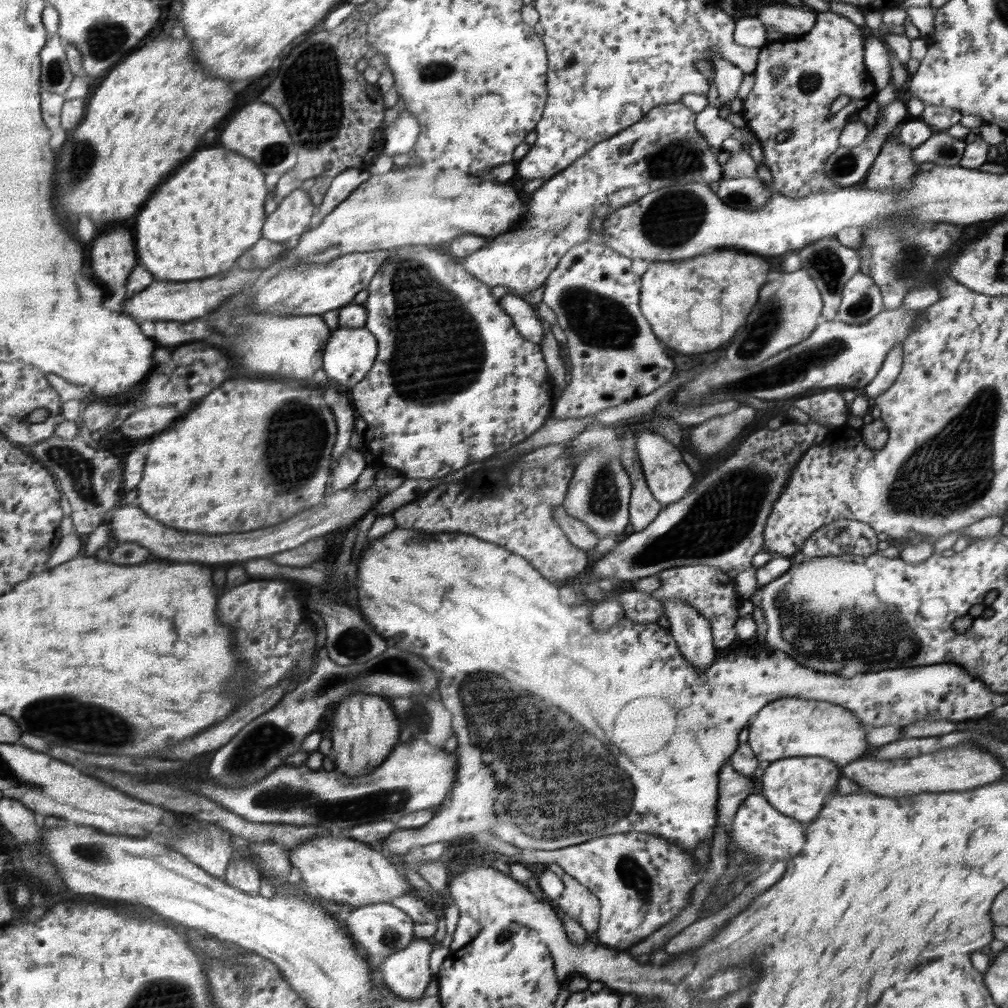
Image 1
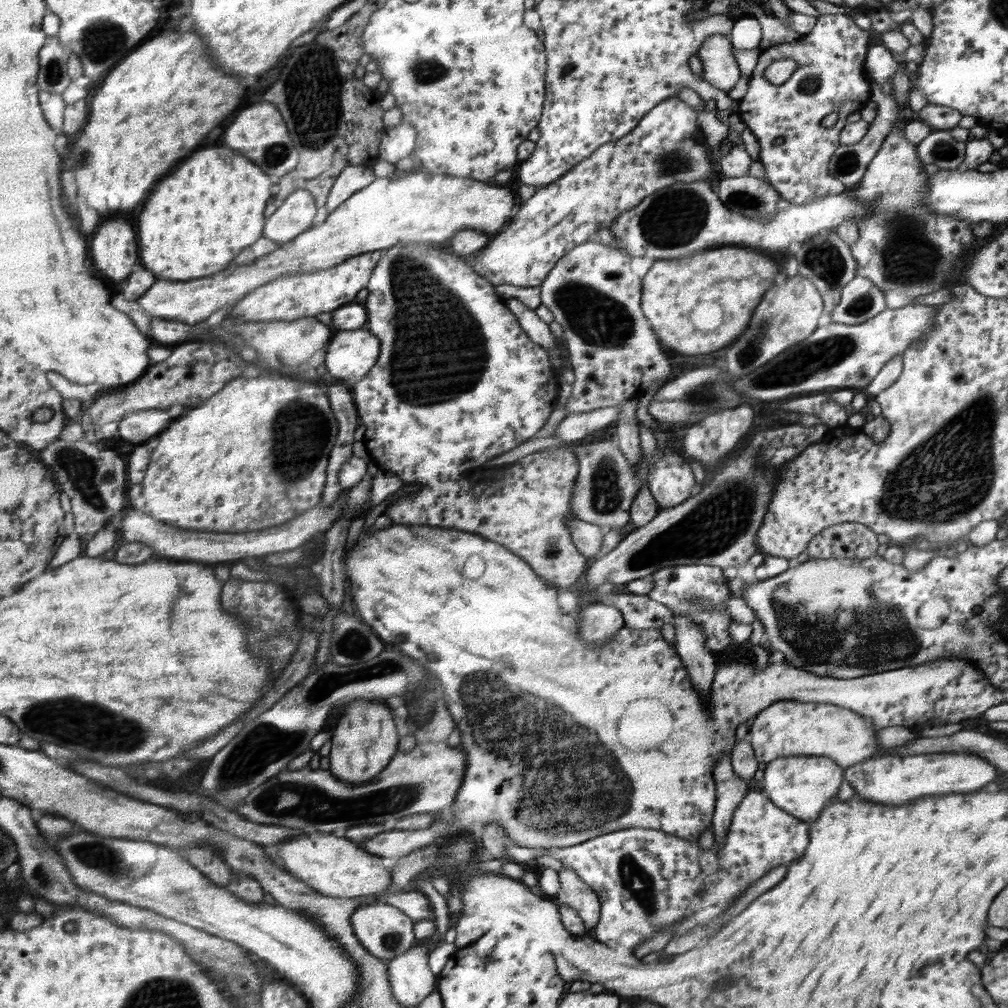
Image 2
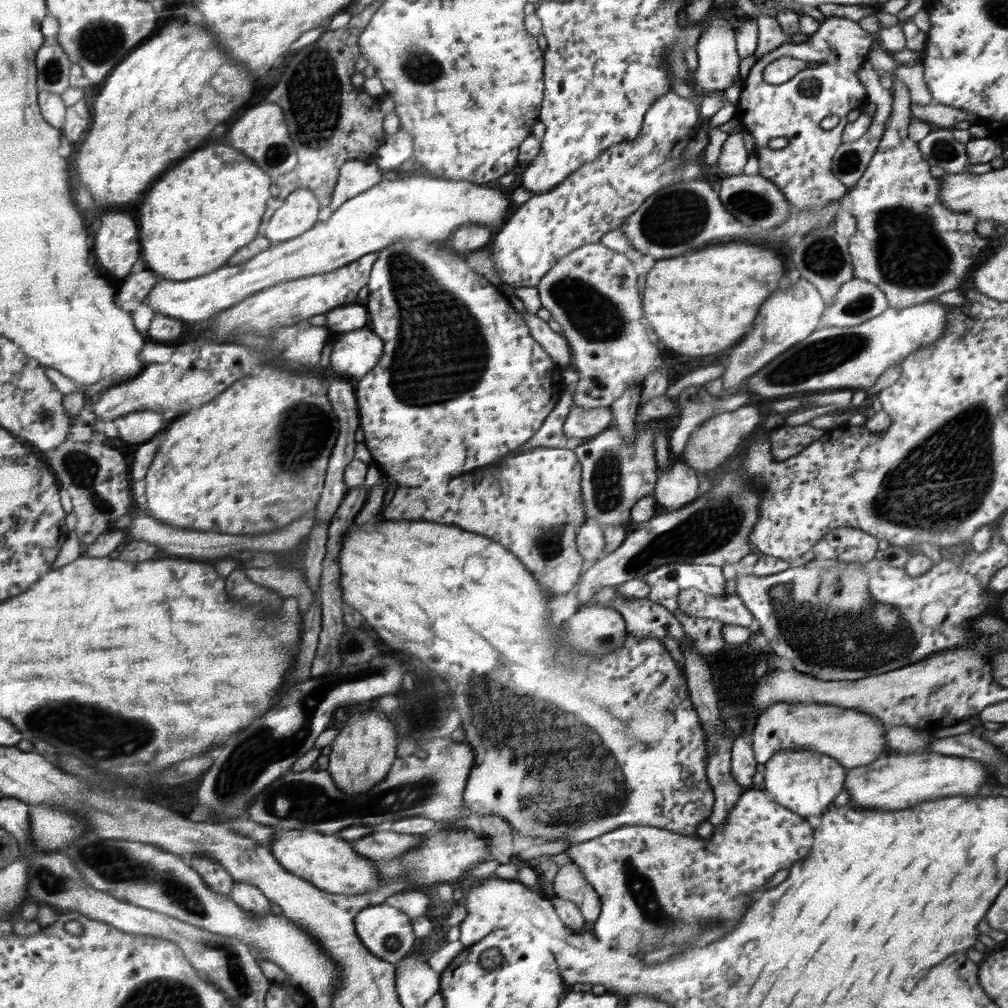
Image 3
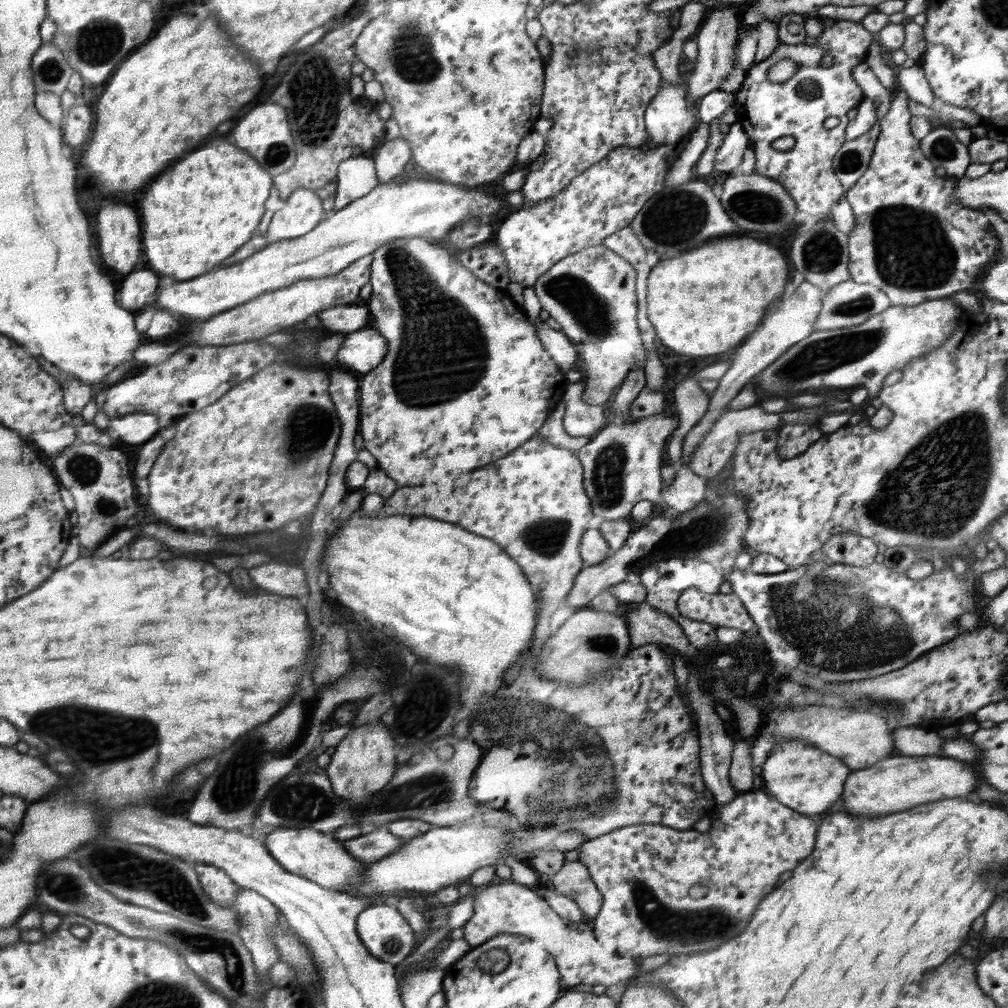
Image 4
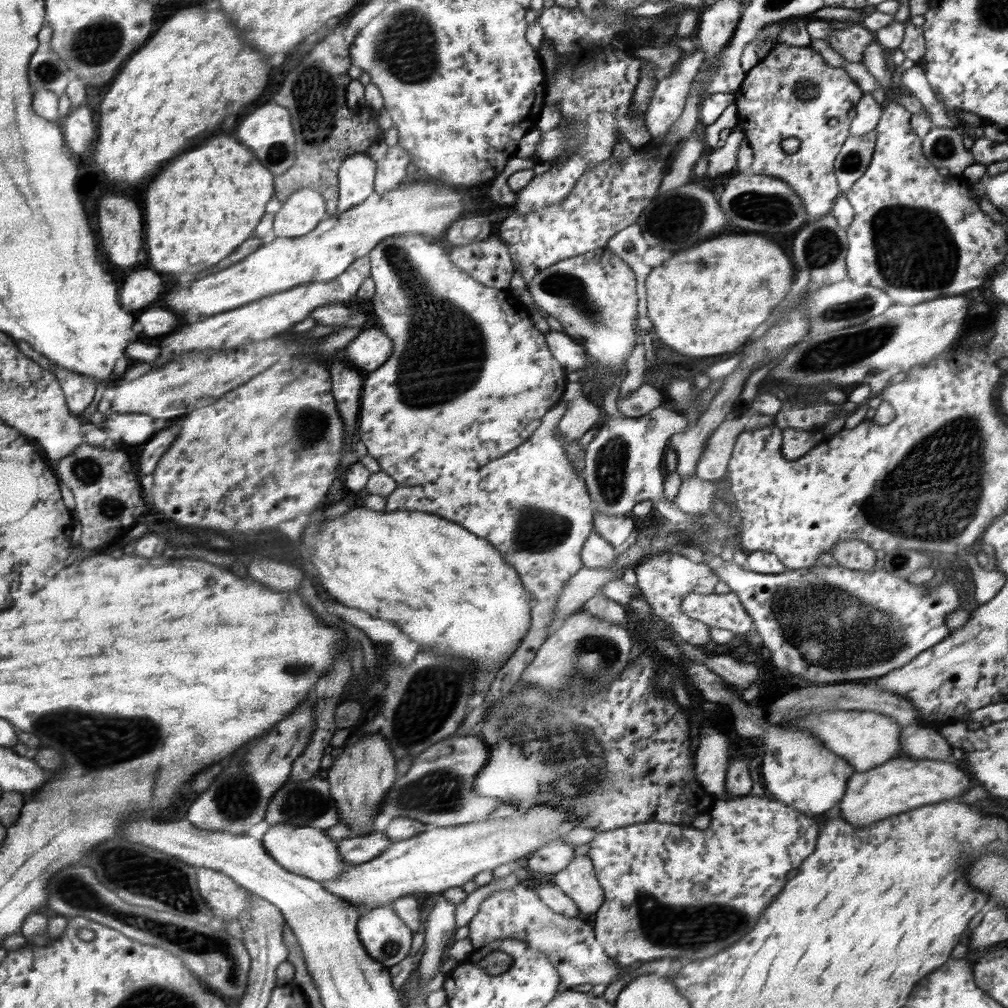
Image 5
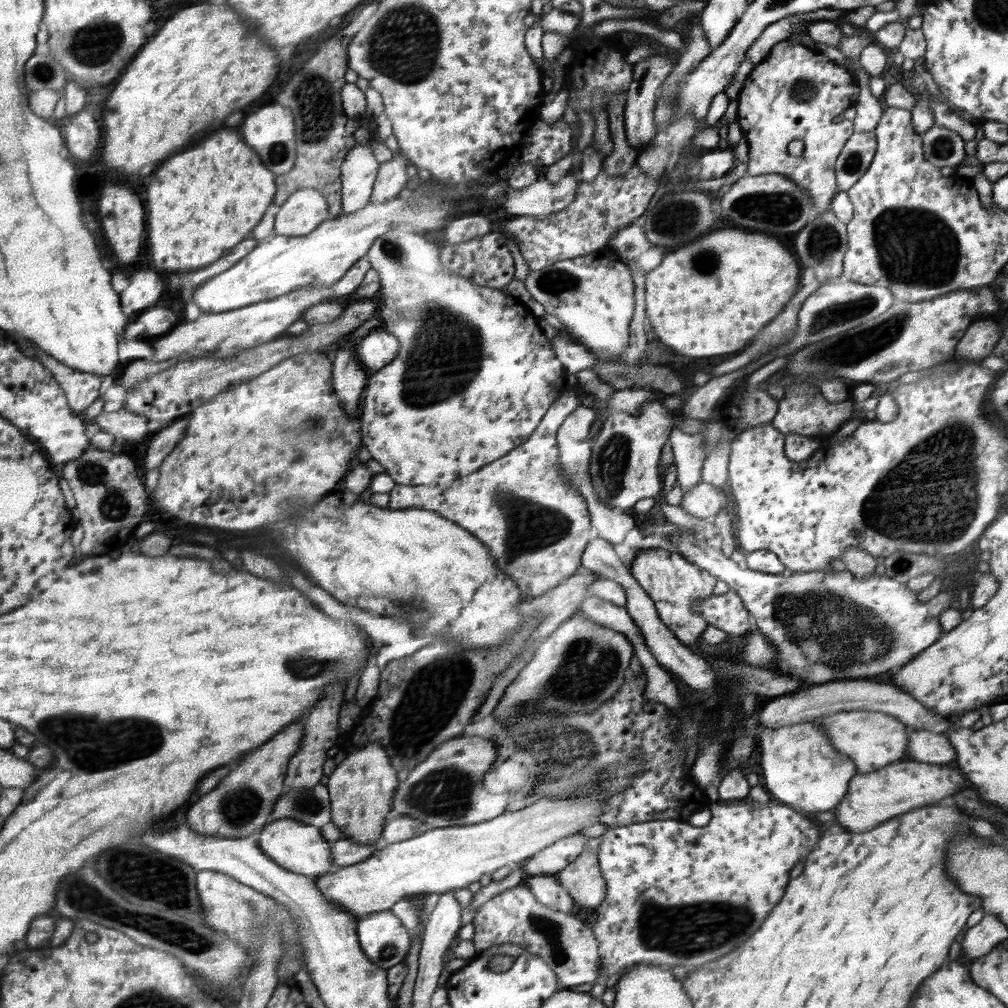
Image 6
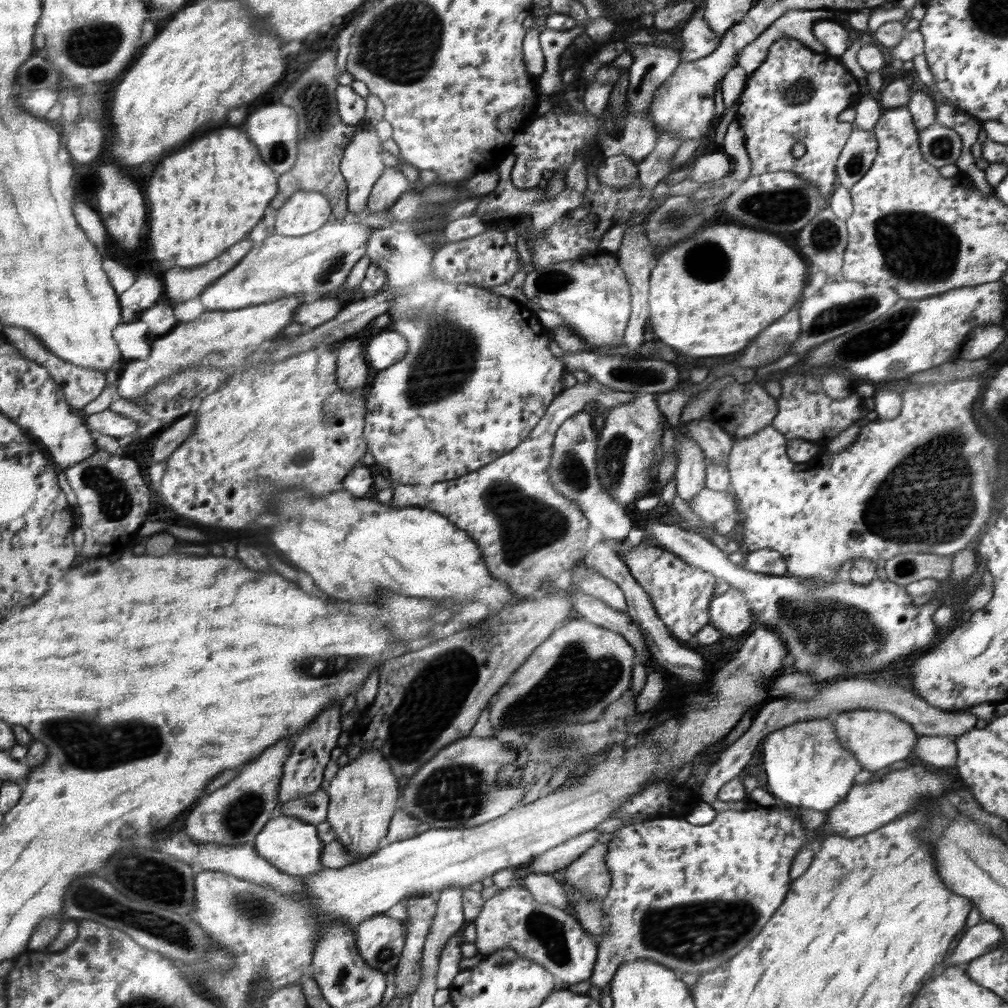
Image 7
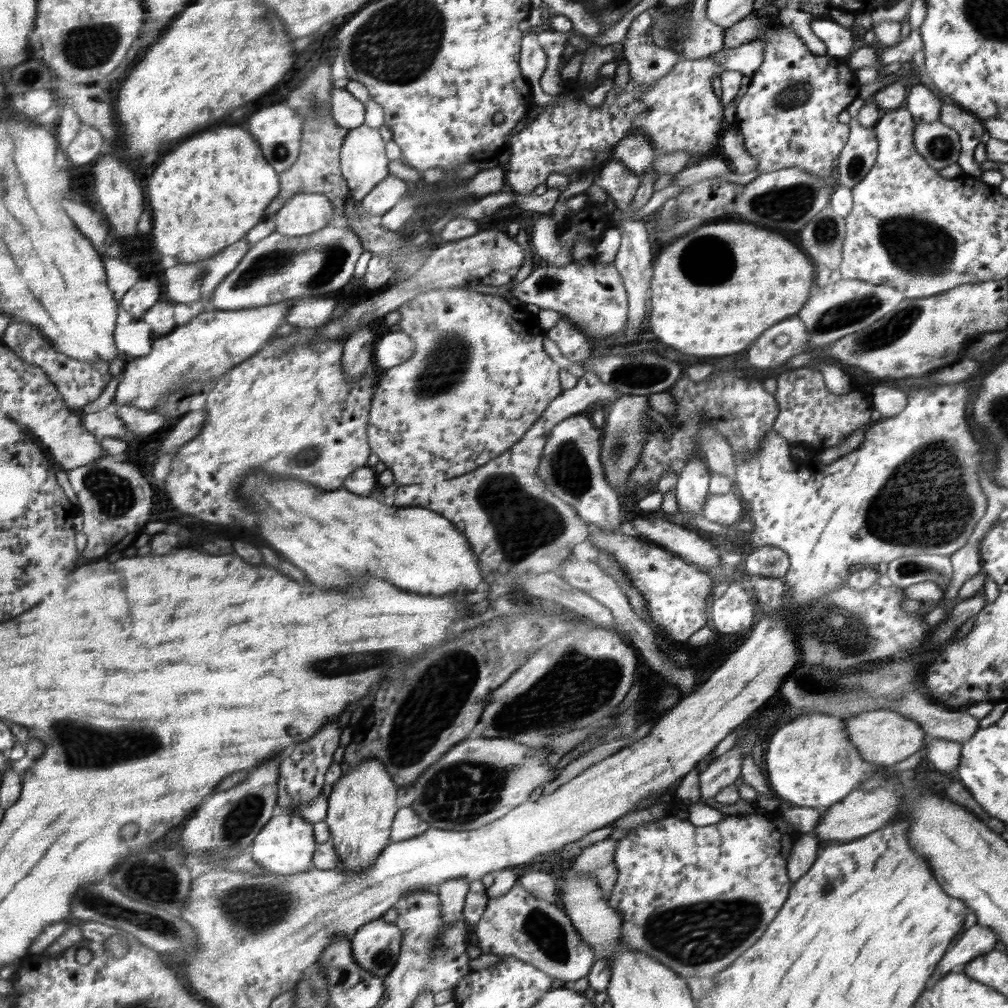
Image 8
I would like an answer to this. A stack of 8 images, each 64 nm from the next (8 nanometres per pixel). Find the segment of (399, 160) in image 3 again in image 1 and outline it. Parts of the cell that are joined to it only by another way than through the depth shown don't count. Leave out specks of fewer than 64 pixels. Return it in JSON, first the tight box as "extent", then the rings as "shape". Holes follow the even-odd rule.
{"extent":[384,107,421,158],"shape":[[[405,107],[399,112],[398,118],[386,127],[384,154],[392,158],[396,154],[407,154],[415,146],[421,131],[419,120]]]}

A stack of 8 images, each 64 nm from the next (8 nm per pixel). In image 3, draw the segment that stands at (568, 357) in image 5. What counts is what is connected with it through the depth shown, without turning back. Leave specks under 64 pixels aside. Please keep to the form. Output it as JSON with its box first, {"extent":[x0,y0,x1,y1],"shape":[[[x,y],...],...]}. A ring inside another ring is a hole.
{"extent":[508,293,571,369],"shape":[[[514,293],[508,296],[508,299],[516,312],[523,316],[535,340],[543,345],[546,351],[550,353],[551,359],[556,361],[556,364],[560,364],[562,368],[566,369],[566,366],[571,363],[571,347],[568,344],[567,337],[562,333],[555,332],[548,326],[545,314],[528,313],[523,302]]]}

